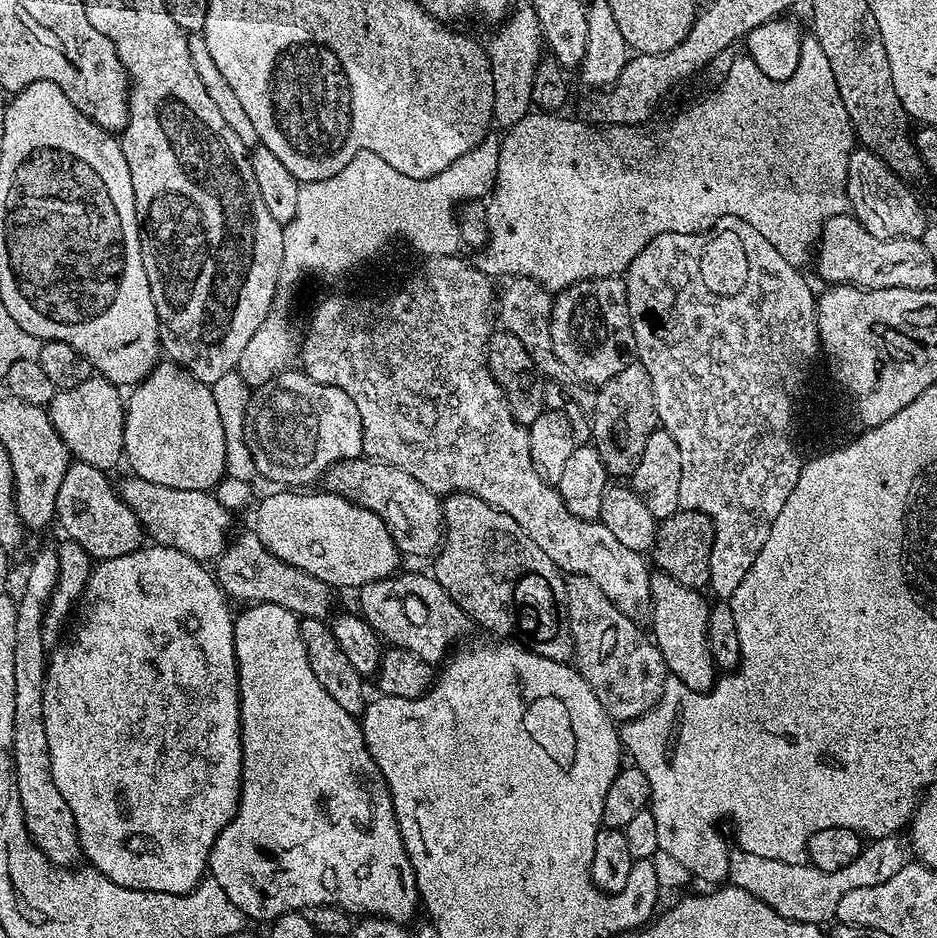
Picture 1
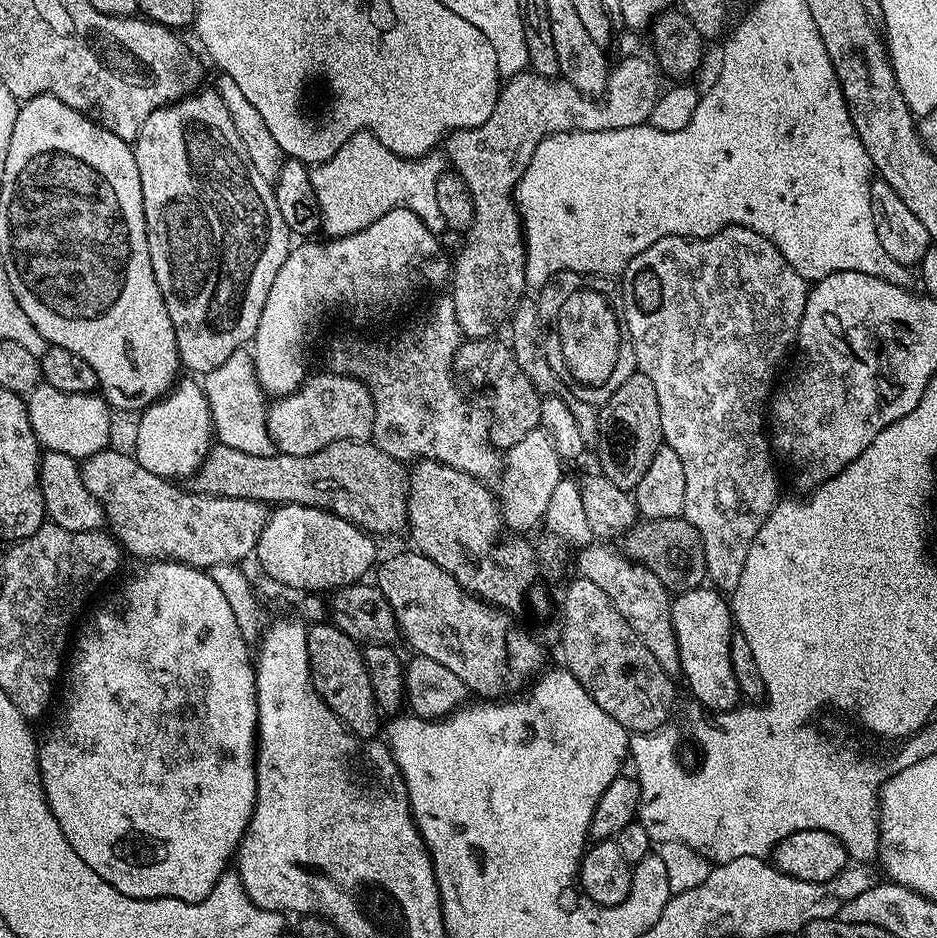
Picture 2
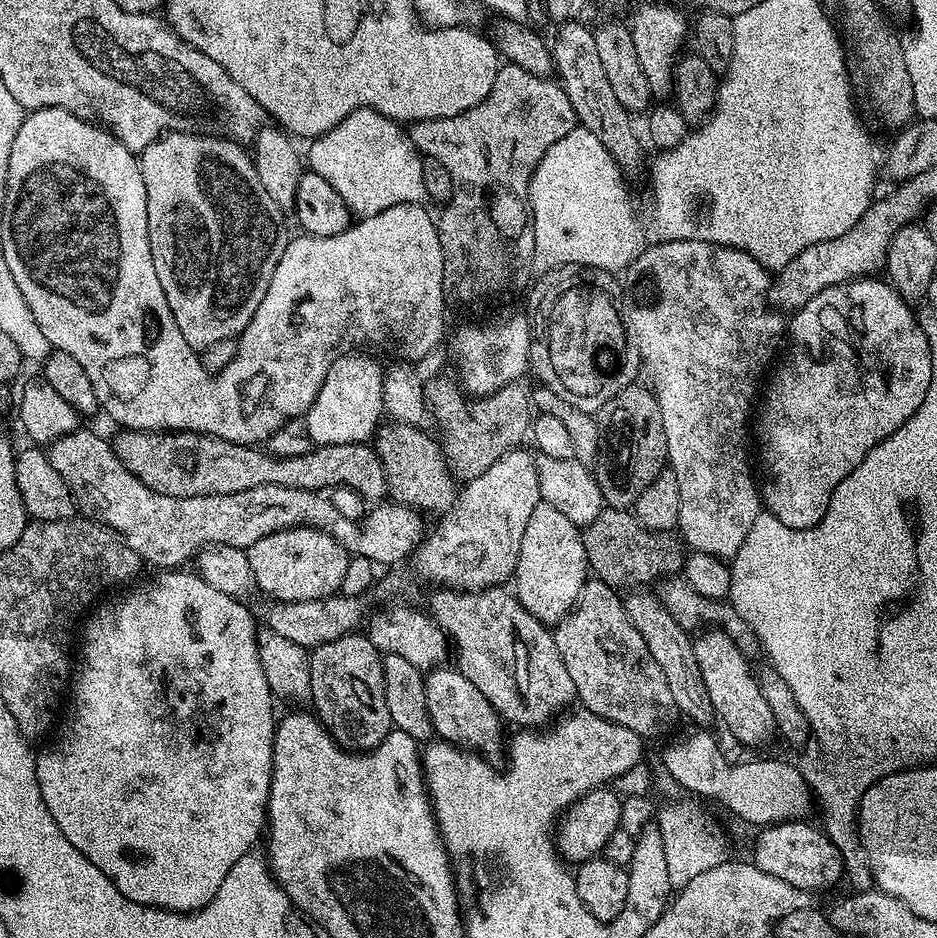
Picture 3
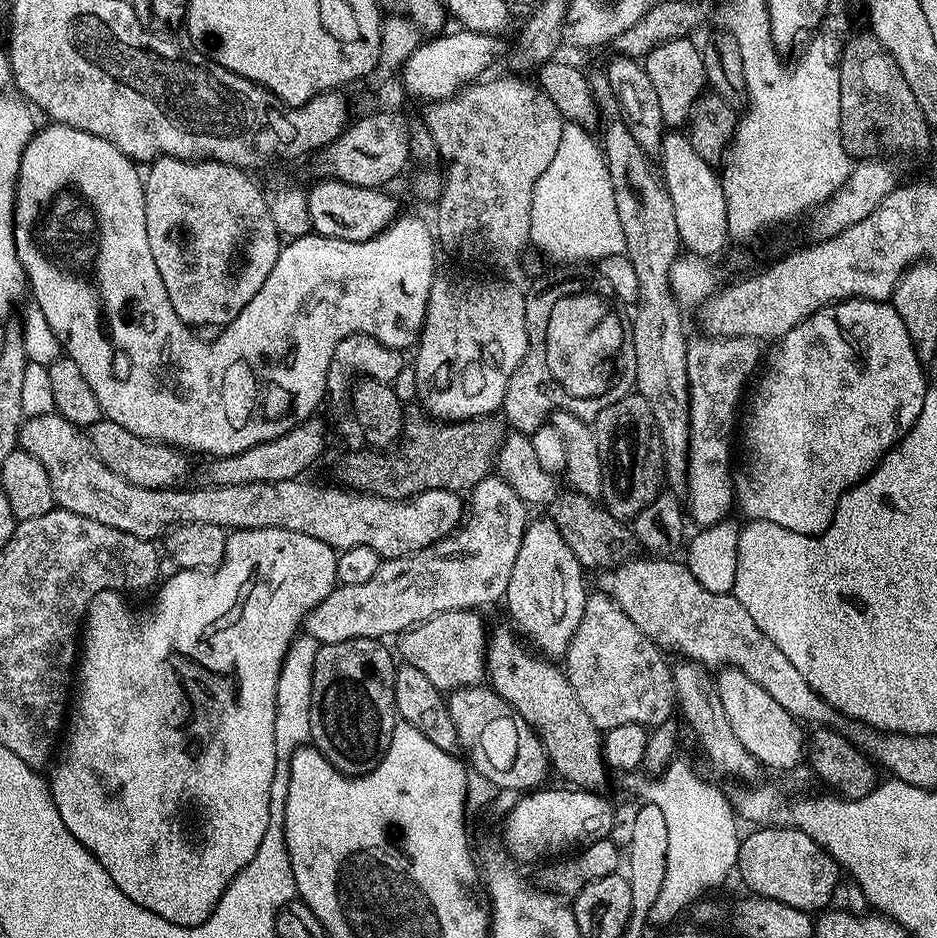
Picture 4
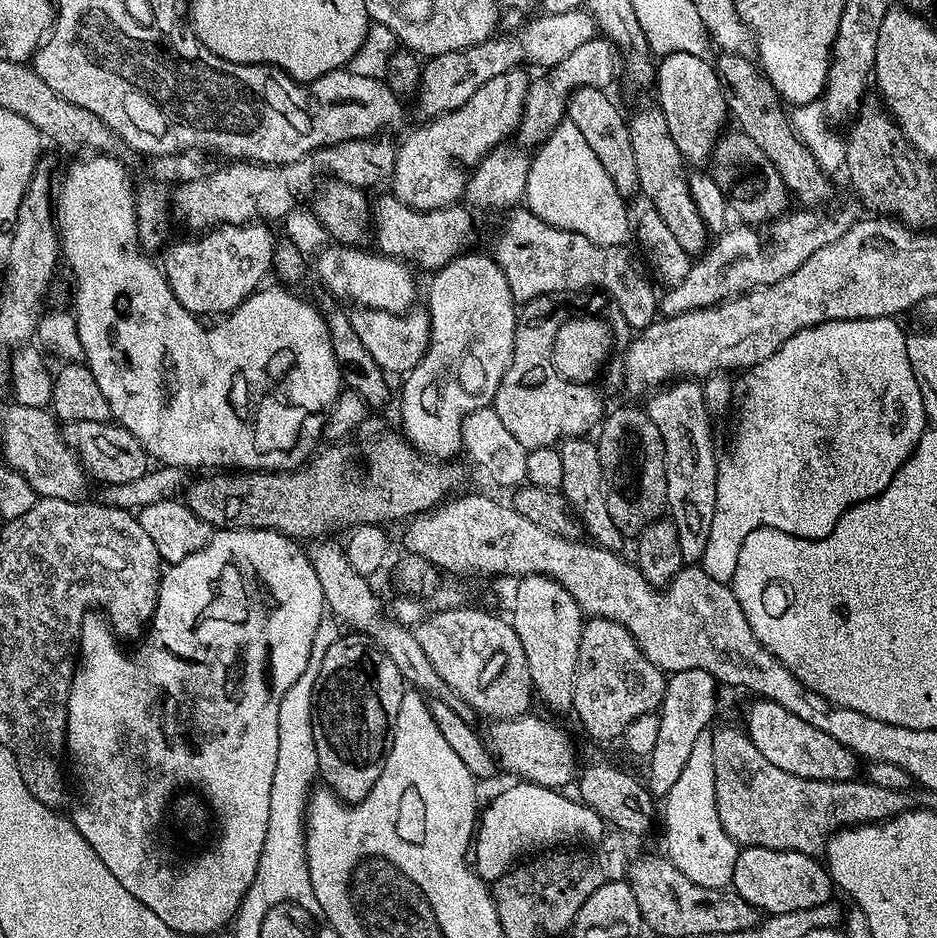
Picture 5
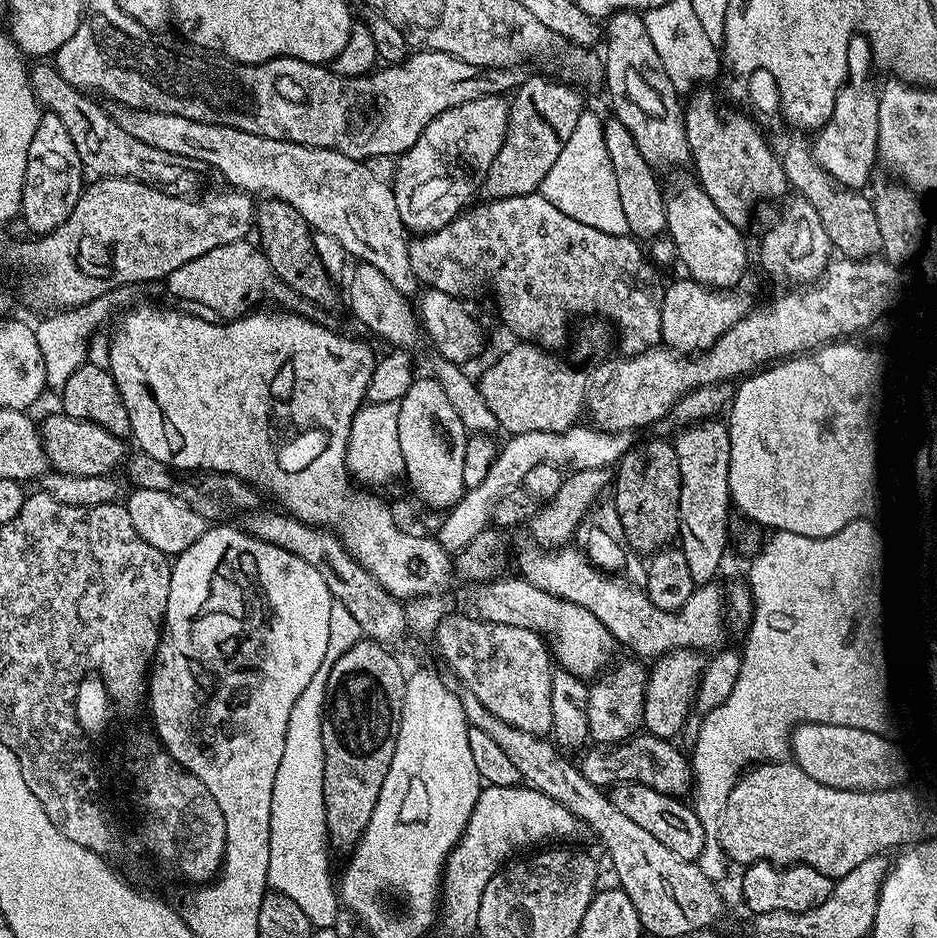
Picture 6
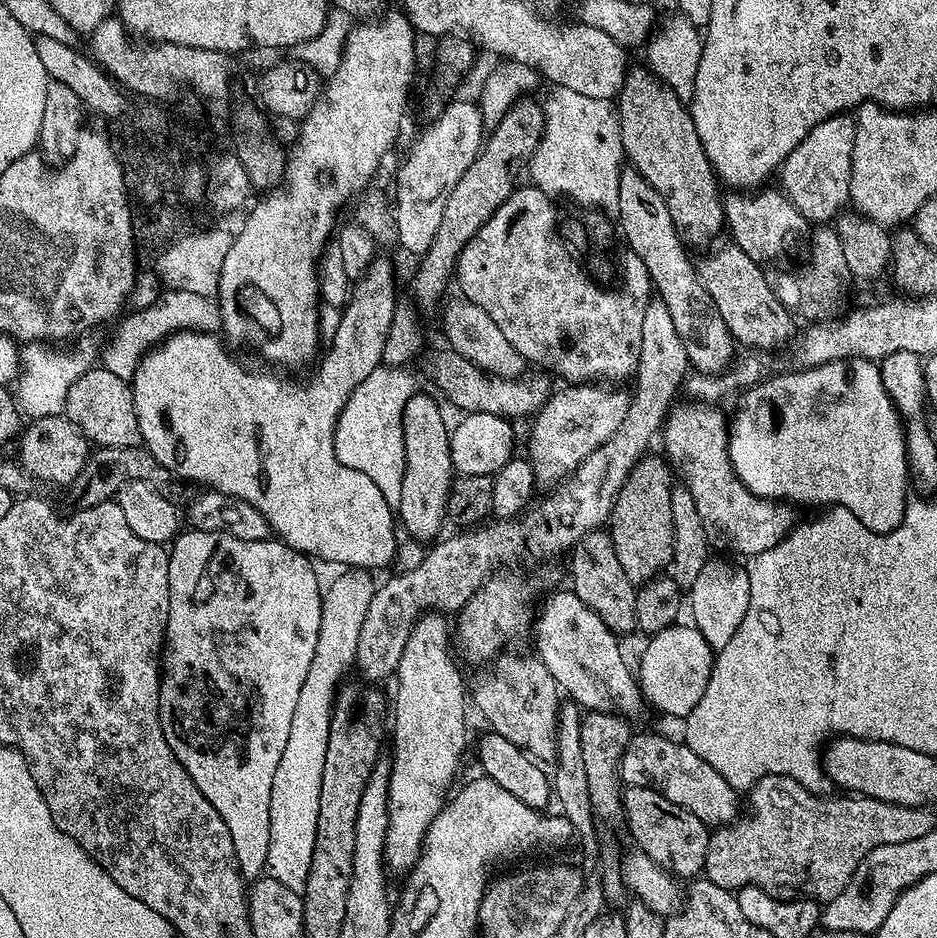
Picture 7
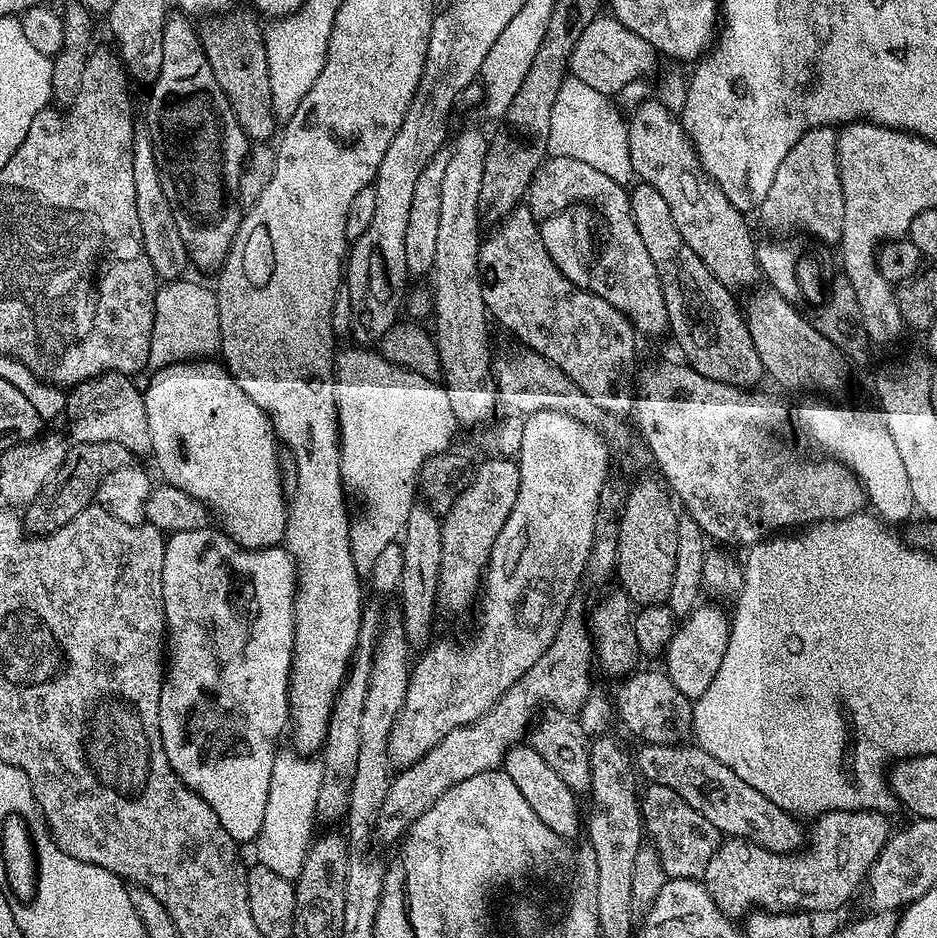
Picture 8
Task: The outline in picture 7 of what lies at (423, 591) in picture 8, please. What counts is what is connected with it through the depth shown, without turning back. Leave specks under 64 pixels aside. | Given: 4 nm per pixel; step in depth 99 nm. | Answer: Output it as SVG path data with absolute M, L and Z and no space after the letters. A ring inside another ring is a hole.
M415 394L405 406L403 426L405 470L398 520L411 539L432 542L441 535L440 527L446 524L448 498L453 489L450 428L448 424L444 425L439 406L430 397L421 394ZM435 610L425 611L410 630L410 638L406 638L406 650L402 650L402 658L396 667L396 717L392 720L392 728L390 724L392 774L388 787L388 833L384 847L384 863L393 873L407 873L416 865L416 859L420 857L420 850L424 847L424 836L446 803L448 787L456 776L456 767L464 752L466 680L464 684L451 654L448 653L450 624L444 620L447 619Z

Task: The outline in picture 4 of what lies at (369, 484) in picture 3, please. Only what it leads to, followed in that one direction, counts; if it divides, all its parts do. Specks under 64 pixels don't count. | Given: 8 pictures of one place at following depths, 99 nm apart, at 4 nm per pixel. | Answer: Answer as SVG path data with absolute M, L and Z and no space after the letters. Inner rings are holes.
M102 418L94 422L87 428L86 435L92 443L92 449L96 451L96 457L110 466L118 478L126 478L126 482L134 486L175 489L179 485L176 483L188 472L189 457L181 449L173 448L170 444L160 444L157 440L147 440L138 434L130 434L130 430L118 426L118 422L113 420Z

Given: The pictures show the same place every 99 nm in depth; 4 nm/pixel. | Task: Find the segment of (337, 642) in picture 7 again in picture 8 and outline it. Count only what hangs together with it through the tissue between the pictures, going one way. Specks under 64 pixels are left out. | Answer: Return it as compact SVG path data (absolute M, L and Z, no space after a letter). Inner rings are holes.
M295 750L277 751L274 758L274 770L270 774L270 794L266 794L266 818L262 818L262 830L254 841L256 860L266 870L274 870L274 874L282 874L282 878L296 881L302 874L302 866L306 862L306 854L312 847L314 831L312 827L318 824L316 807L318 806L318 790L322 790L324 765L319 759L308 754L301 754Z

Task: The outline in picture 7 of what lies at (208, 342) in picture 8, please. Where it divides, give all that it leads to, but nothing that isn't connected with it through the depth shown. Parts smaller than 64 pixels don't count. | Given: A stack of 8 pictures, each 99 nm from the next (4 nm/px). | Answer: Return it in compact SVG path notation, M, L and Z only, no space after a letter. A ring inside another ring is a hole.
M165 289L151 306L135 309L131 313L127 313L115 323L114 332L107 344L105 341L100 352L101 367L124 379L131 377L132 367L136 360L132 353L136 354L142 348L143 350L151 349L175 332L192 331L214 334L221 329L219 305L211 297L185 292L185 290ZM128 347L132 353L128 352Z

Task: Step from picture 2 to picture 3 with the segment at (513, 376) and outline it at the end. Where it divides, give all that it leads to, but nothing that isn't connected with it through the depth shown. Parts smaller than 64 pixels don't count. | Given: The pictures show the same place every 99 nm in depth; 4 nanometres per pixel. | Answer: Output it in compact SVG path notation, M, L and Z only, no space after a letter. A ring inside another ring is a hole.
M436 376L429 384L423 385L423 390L427 403L436 407L436 416L440 419L438 439L444 452L444 461L457 481L467 482L478 478L478 474L483 474L485 470L490 470L490 466L494 466L494 462L498 462L498 458L502 458L507 452L517 451L523 445L520 443L526 440L532 427L534 405L529 389L524 389L520 382L502 386L488 396L477 396L471 401L473 404L468 404L469 397L463 387L455 379L452 380Z

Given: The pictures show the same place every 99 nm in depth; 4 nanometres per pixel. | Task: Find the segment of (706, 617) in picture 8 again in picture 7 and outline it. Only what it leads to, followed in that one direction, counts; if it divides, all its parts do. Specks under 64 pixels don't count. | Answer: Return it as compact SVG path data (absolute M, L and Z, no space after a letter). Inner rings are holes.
M677 622L672 627L655 633L640 656L638 683L645 701L668 716L687 718L698 706L706 686L710 682L714 651L707 644L706 638L691 623Z

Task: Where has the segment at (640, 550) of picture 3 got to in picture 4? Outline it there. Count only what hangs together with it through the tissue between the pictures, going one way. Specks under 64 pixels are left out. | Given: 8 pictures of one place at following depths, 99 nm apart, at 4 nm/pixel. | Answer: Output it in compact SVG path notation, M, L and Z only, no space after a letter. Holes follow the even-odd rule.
M575 490L561 491L551 504L547 505L547 515L558 526L558 534L566 538L566 546L574 550L574 558L586 570L607 570L616 568L626 560L633 559L638 545L629 525L623 520L614 518L603 503L593 497L584 496Z

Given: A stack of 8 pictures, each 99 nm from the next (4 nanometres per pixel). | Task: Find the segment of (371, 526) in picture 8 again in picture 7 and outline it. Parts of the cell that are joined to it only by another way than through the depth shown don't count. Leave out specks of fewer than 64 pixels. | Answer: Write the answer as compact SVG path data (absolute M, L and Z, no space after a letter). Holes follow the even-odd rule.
M392 366L375 368L347 398L335 428L336 457L343 465L370 478L393 508L401 502L405 470L404 410L416 394L411 376L404 371Z

